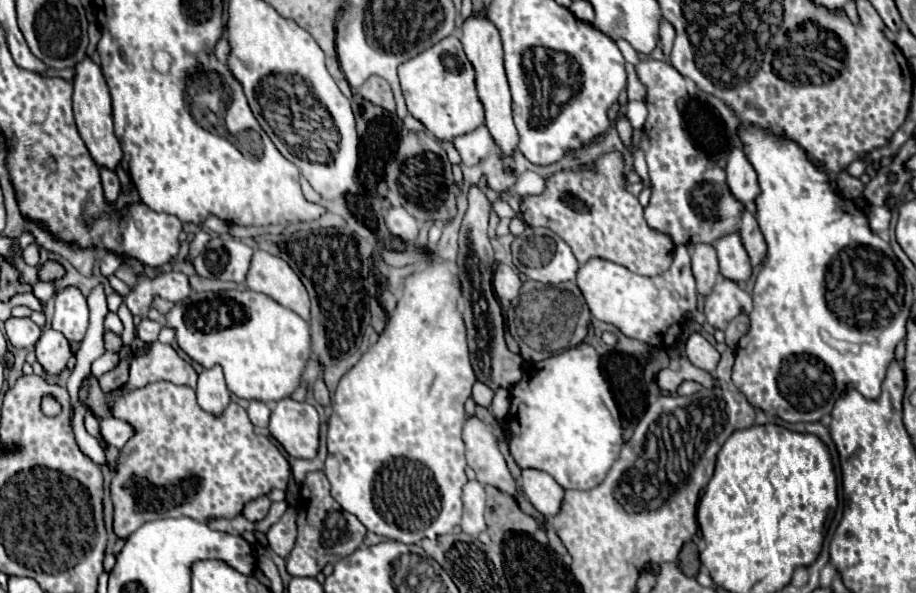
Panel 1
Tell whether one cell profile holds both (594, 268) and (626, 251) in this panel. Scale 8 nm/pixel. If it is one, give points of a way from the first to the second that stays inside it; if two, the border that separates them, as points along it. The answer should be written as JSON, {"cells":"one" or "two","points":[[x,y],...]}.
{"cells":"two","points":[[581,265],[586,264],[590,258],[601,258],[602,260],[609,260],[610,262],[620,264],[620,266],[640,274],[640,276],[658,276]]}

